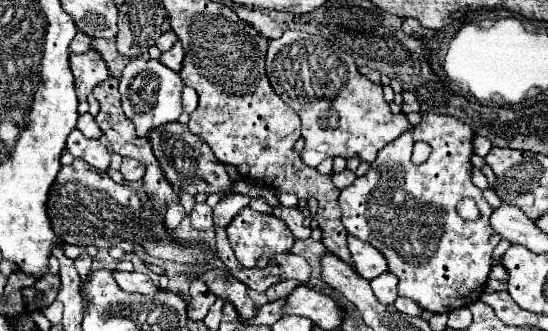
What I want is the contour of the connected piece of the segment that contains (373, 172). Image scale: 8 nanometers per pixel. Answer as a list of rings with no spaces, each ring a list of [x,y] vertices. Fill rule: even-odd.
[[[423,113],[421,123],[411,133],[385,145],[371,169],[339,195],[347,233],[379,249],[387,259],[389,273],[399,277],[399,297],[413,299],[431,313],[449,313],[481,297],[493,267],[493,249],[501,241],[489,225],[493,207],[471,181],[471,153],[473,131],[469,125],[451,115]],[[415,141],[431,145],[431,155],[421,165],[411,163]],[[397,189],[401,197],[395,199]],[[465,197],[475,199],[481,211],[479,219],[467,221],[457,213],[457,203]]]

